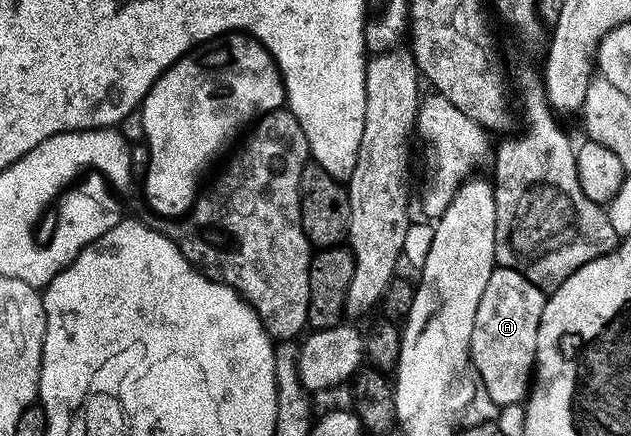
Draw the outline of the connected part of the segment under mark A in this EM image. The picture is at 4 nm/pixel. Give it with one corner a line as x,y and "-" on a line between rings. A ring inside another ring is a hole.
496,266
478,300
473,338
470,339
471,361
479,361
474,370
483,369
482,373
487,373
485,381
491,381
491,377
507,377
507,381
511,381
511,393
507,393
507,397
495,393
495,397
499,397
499,407
511,405
511,397
519,398
519,393
528,396
529,389
523,386
523,382
531,381
535,363
531,349
537,347
537,332
546,298
544,290
529,283
519,272

